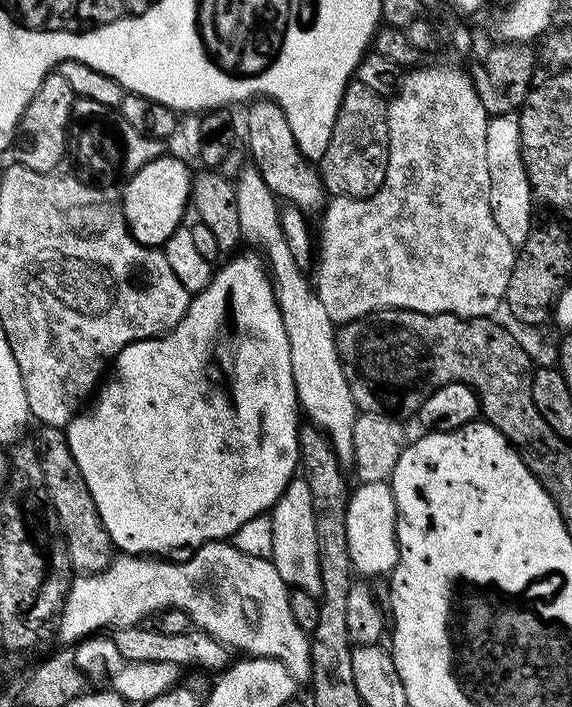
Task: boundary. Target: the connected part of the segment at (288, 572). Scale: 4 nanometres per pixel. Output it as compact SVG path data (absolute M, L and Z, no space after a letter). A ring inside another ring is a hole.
M294 478L270 510L272 517L272 565L282 574L289 589L300 589L319 597L322 590L322 570L318 570L318 541L314 535L314 506L310 486L303 478Z

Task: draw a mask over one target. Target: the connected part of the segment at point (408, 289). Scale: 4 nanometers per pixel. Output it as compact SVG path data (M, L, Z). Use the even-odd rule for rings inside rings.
M424 64L412 66L401 75L394 95L387 101L389 120L389 160L386 166L385 181L373 196L358 197L333 195L322 209L324 221L318 230L318 267L315 269L314 287L326 314L330 314L333 324L349 324L360 316L376 312L380 308L405 308L426 314L449 312L455 316L491 317L496 307L505 303L506 286L510 282L510 270L516 261L517 249L510 246L510 241L498 230L494 214L490 210L490 166L486 162L486 126L489 114L478 98L471 75L452 64Z

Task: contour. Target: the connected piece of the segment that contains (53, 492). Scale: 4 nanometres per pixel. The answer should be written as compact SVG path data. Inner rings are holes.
M47 426L39 430L41 432L38 451L42 478L46 478L46 494L50 494L50 502L58 514L58 522L61 530L64 531L73 569L80 574L100 572L112 563L114 545L98 514L98 506L94 498L90 498L90 486L86 486L86 478L82 478L82 470L78 470L78 462L74 462L74 454L70 454L68 433L64 428Z

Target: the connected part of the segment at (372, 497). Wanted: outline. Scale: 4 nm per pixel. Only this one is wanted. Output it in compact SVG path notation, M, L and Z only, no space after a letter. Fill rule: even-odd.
M388 482L357 483L351 489L346 510L346 542L350 550L352 567L361 577L387 577L400 561L400 548L396 544L396 503L392 485Z

